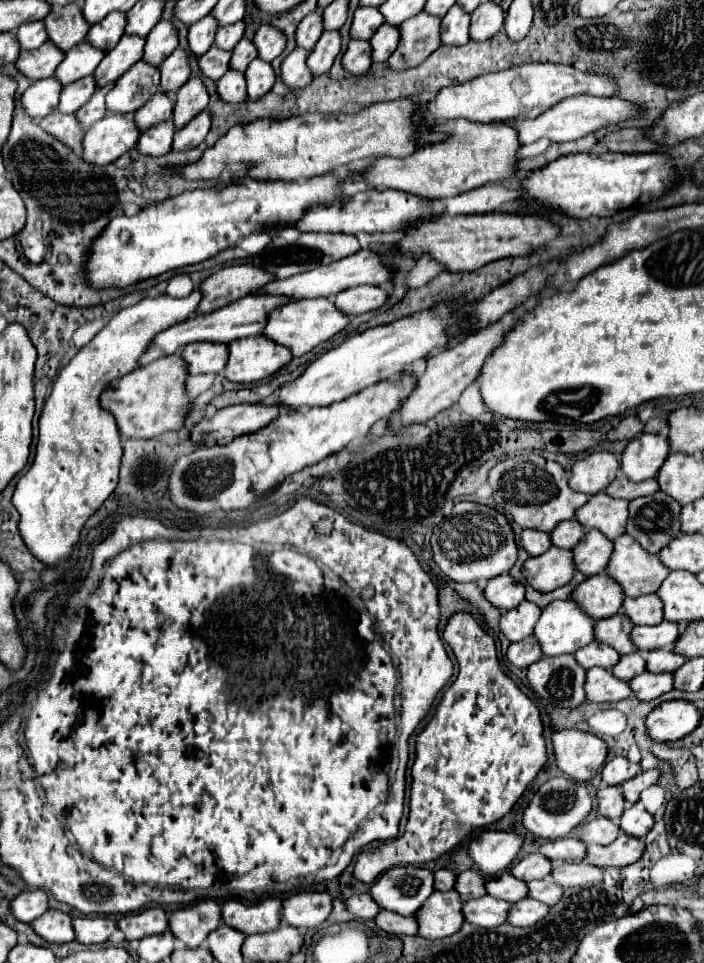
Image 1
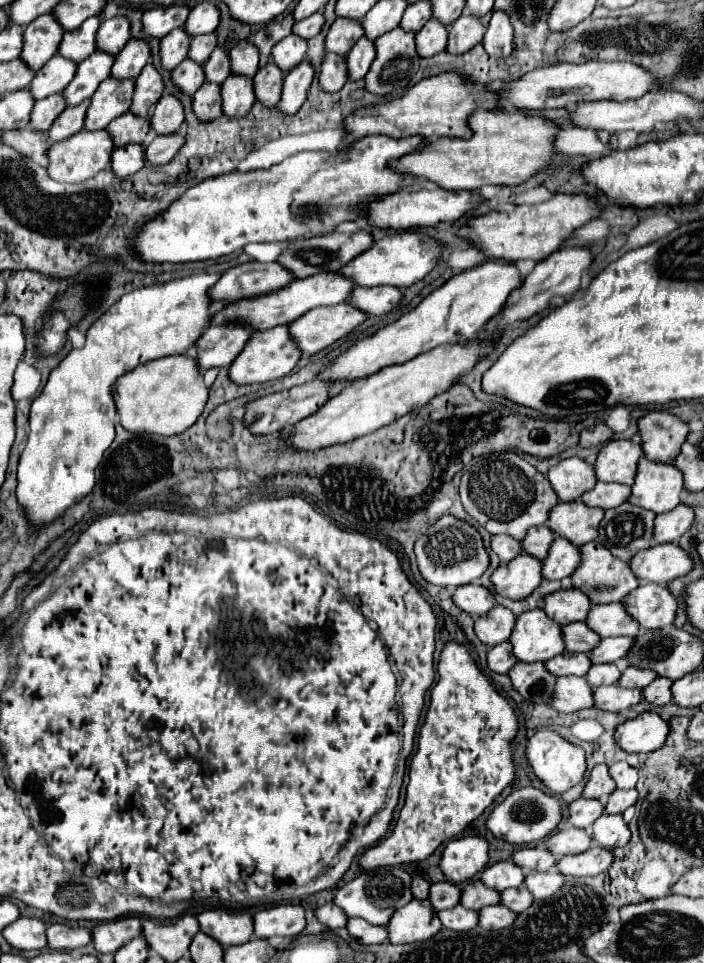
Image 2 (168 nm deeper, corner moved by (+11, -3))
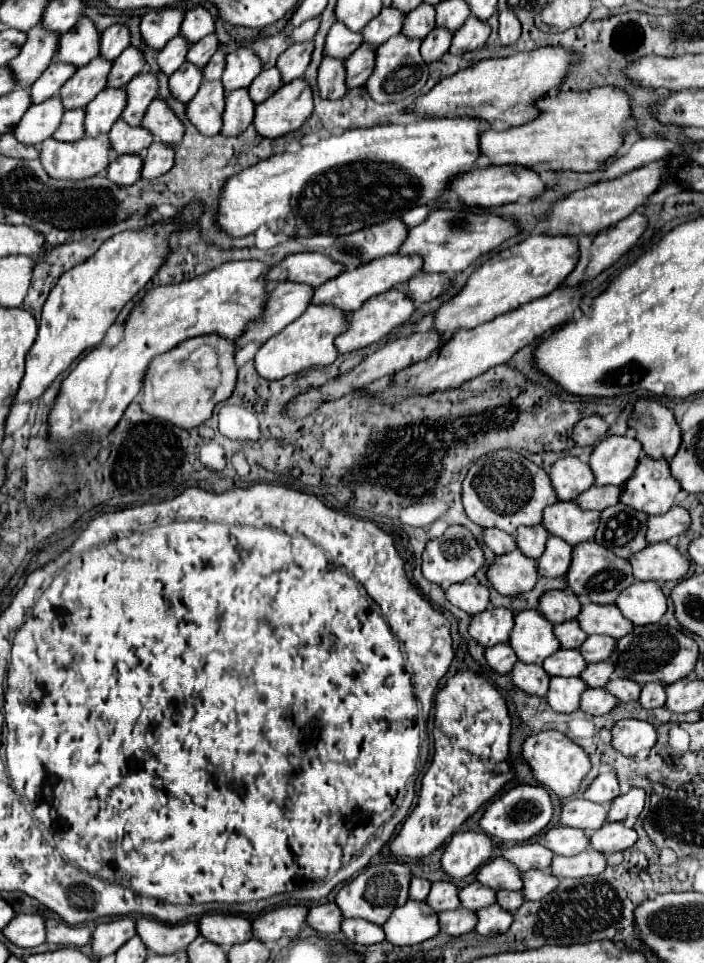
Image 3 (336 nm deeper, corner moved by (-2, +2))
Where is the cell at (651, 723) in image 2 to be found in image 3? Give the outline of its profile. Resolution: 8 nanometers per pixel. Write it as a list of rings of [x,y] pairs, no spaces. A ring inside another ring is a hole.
[[[639,719],[617,721],[613,725],[611,733],[613,733],[611,745],[627,757],[637,755],[639,751],[649,751],[657,741],[655,727],[645,721],[639,721]]]

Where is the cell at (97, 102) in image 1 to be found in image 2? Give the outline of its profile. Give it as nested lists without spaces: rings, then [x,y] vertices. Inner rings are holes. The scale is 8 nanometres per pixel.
[[[84,100],[82,104],[78,106],[70,106],[66,108],[58,120],[52,124],[48,136],[52,142],[60,142],[60,140],[66,140],[68,136],[80,132],[84,128],[84,116],[86,116],[86,110],[88,110],[88,104],[90,100]]]

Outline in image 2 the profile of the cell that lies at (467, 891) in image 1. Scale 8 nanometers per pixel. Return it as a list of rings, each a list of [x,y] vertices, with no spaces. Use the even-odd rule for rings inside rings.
[[[448,880],[430,886],[430,902],[436,910],[454,908],[460,904],[460,888]]]

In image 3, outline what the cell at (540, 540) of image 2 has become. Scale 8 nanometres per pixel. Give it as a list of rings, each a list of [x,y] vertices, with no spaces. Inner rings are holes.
[[[533,525],[533,527],[517,527],[515,537],[517,537],[517,549],[521,549],[525,557],[537,559],[537,555],[545,551],[545,541],[549,533],[545,531],[543,525]]]

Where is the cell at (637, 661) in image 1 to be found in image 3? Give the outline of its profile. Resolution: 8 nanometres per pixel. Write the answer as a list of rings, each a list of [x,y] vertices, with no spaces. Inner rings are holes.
[[[603,661],[603,663],[587,665],[585,671],[581,671],[579,677],[587,683],[587,687],[605,687],[611,673],[613,673],[613,663]]]

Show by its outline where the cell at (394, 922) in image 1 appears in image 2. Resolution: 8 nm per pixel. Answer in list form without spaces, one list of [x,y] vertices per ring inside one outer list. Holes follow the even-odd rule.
[[[350,918],[346,928],[360,944],[382,944],[388,938],[388,928],[386,926],[368,924],[366,920],[360,920],[360,918]]]

